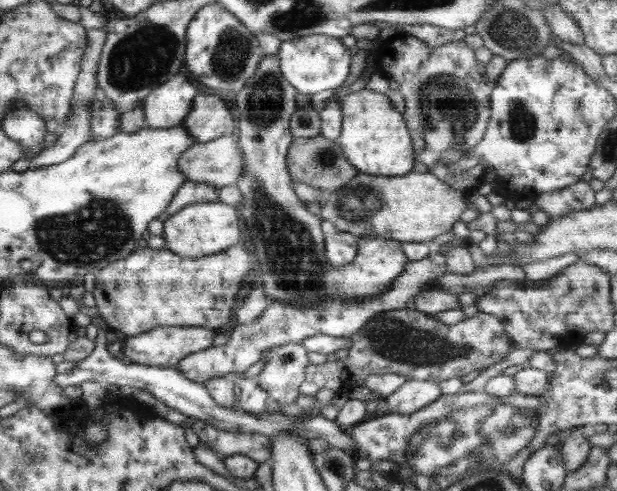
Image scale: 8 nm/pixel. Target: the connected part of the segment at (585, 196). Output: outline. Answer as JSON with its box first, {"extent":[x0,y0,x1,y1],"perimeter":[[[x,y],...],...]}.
{"extent":[534,180,595,217],"perimeter":[[[584,180],[568,185],[564,189],[542,193],[534,197],[538,209],[548,213],[550,217],[560,217],[574,211],[583,211],[595,205],[594,190]]]}

